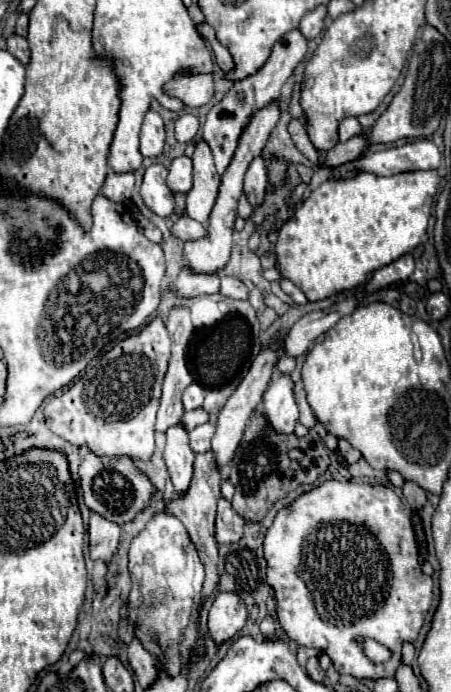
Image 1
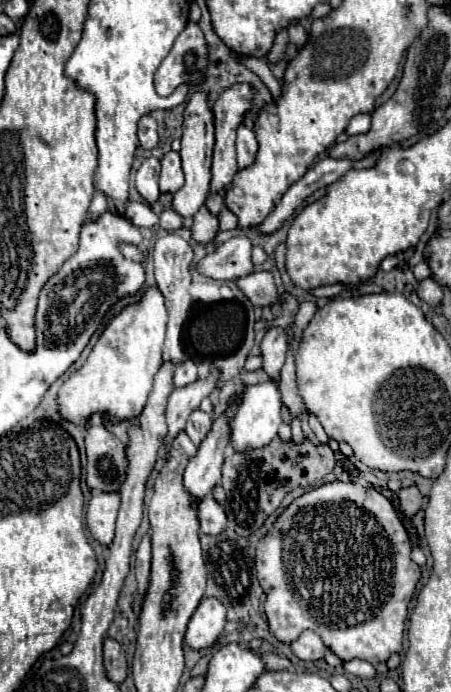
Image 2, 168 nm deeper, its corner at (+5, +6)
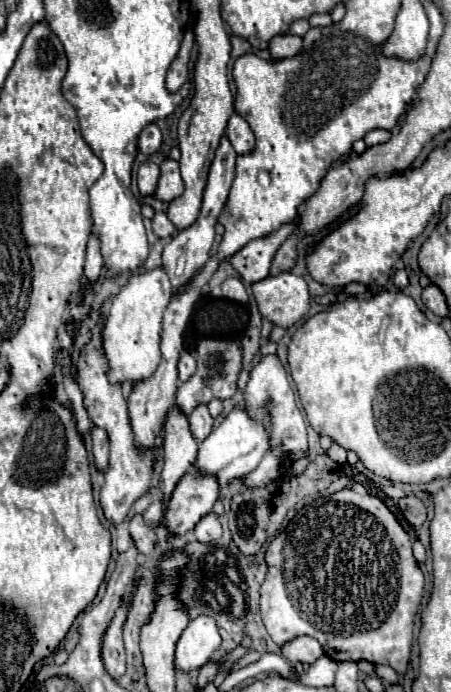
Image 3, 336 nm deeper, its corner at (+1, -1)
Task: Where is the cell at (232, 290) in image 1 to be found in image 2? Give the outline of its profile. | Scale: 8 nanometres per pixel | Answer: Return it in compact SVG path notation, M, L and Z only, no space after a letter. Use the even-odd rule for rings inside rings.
M256 271L246 277L240 277L240 279L236 279L236 285L256 307L272 305L278 295L274 277L270 271Z

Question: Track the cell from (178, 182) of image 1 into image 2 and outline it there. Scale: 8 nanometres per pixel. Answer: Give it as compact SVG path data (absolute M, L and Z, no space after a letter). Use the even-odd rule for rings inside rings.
M170 151L162 157L162 173L160 173L160 191L176 193L184 185L184 173L180 165L180 153Z

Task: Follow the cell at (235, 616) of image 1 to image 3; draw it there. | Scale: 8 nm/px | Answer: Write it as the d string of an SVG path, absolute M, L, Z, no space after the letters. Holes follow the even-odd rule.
M198 616L186 626L176 644L176 670L192 672L202 668L202 664L206 664L212 654L220 648L220 642L222 640L214 620L210 620L210 616Z

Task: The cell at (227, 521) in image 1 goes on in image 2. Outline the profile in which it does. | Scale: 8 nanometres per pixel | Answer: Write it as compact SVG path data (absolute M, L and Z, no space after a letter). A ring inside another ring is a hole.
M208 493L200 501L198 517L200 517L200 531L206 535L220 535L228 525L226 513L224 513L222 505L212 497L212 493Z

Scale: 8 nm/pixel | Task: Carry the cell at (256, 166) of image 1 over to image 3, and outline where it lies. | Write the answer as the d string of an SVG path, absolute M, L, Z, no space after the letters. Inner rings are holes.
M238 114L230 116L228 126L226 126L226 136L228 136L230 144L234 146L234 150L238 154L252 152L252 148L254 148L254 134L252 134L248 122L242 116L238 116Z

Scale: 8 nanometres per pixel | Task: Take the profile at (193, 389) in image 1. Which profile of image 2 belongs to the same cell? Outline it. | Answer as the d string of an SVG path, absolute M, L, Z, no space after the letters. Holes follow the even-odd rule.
M184 361L182 365L178 365L178 369L174 369L174 387L186 387L192 385L198 379L198 371L194 361Z

